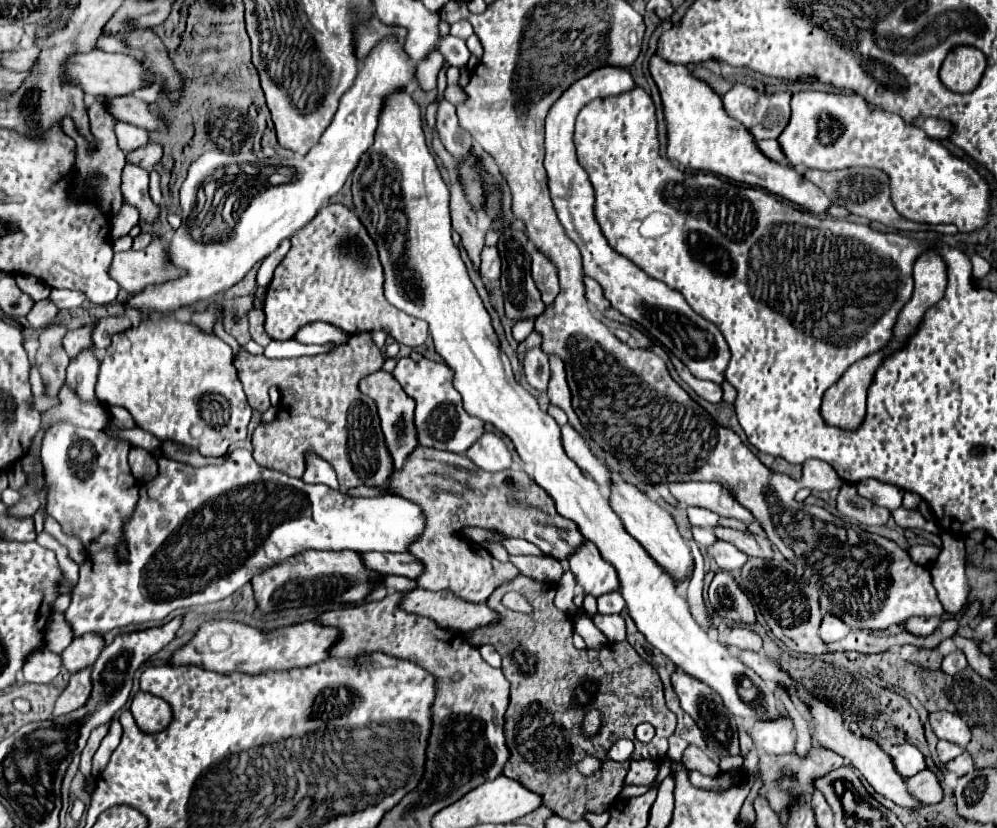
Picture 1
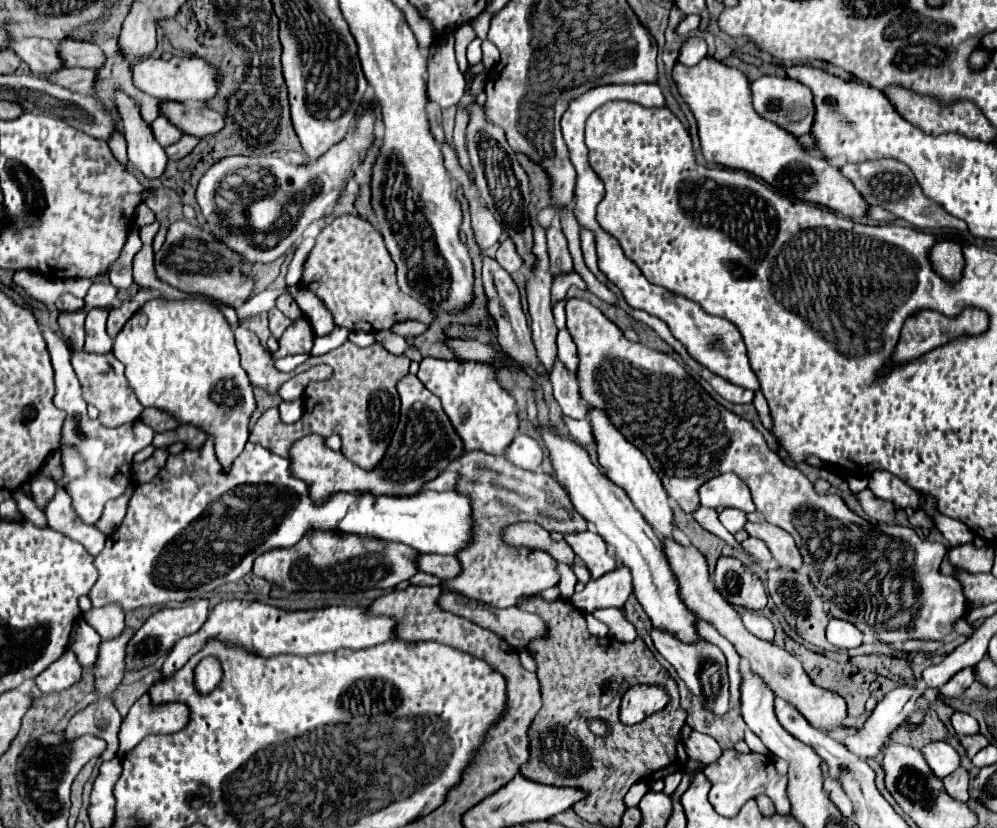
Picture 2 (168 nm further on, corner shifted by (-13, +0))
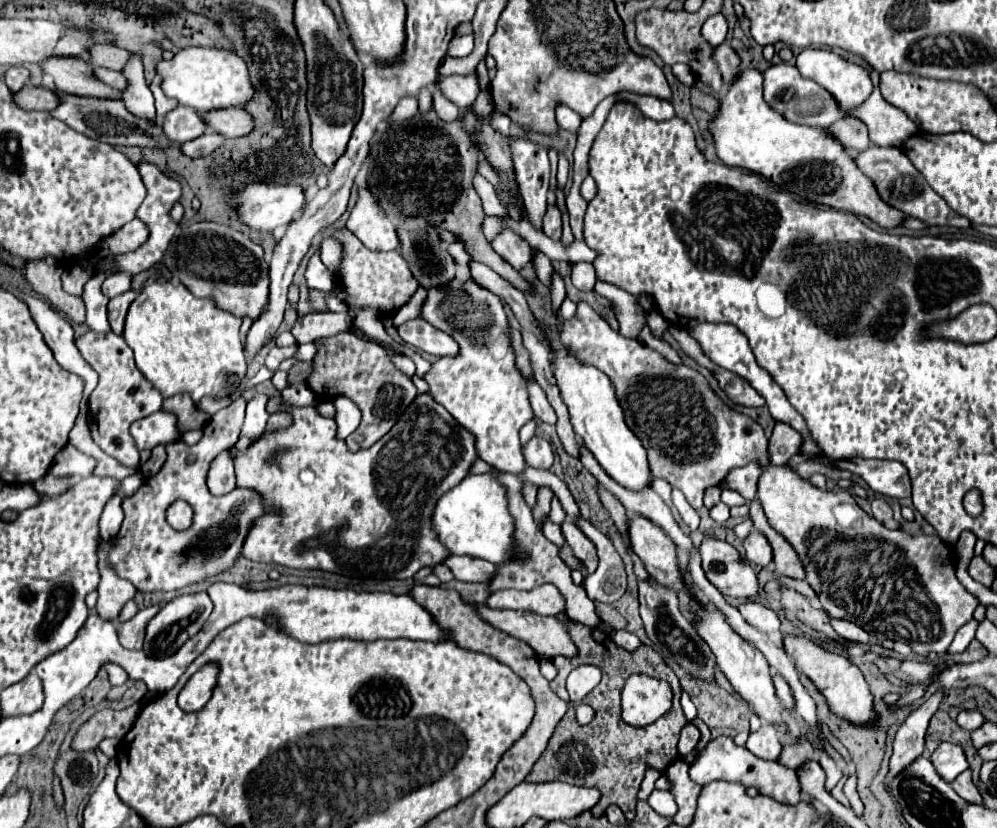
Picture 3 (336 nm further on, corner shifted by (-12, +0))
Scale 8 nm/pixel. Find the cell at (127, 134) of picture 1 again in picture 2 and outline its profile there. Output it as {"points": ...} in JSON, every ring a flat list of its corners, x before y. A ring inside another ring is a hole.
{"points":[[158,117,154,123,152,123,152,133,156,137,156,141,162,145,162,147,168,147,176,141,180,141,180,137,184,135,174,123,170,123,166,117]]}

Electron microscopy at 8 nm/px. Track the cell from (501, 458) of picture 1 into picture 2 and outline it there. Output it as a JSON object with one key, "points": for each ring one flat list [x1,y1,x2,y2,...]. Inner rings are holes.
{"points":[[518,435,508,447,506,459,512,461,516,467,536,471,544,459,544,447,528,435]]}

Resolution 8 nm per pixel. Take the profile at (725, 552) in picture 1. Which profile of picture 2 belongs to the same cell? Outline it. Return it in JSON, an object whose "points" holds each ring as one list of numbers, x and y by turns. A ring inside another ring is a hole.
{"points":[[748,537,746,541,742,541,742,547,744,547,744,551,748,551,750,555,758,557,758,561,770,561,770,559,772,559,766,543,760,541,760,539,756,539,756,537]]}

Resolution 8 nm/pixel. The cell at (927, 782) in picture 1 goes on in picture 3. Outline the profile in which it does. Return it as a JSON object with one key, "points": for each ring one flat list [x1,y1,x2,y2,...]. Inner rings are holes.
{"points":[[969,769,963,771,963,775,955,777,955,779,951,781,951,787,953,787,953,791,957,791,965,801,981,803,981,795,979,795,977,787,975,787,973,781,971,781,971,771,969,771]]}

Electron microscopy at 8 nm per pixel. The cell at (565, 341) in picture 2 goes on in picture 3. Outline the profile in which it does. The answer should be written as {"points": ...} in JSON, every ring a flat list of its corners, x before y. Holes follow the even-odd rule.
{"points":[[553,271,551,279,551,304,553,315,557,319,558,310,566,296,565,285,562,277,556,271]]}

